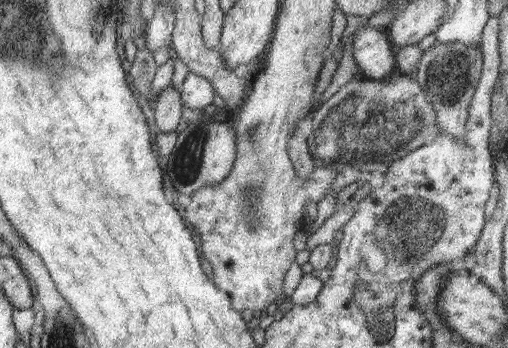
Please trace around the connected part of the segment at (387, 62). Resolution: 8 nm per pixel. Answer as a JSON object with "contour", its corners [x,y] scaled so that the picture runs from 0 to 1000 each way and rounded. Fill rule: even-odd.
{"contour":[[[722,66],[719,75],[705,80],[691,101],[691,109],[697,112],[693,124],[695,164],[713,221],[742,236],[758,236],[762,227],[768,227],[766,221],[778,210],[778,155],[774,141],[770,141],[772,121],[760,86],[744,75],[730,78]]]}

